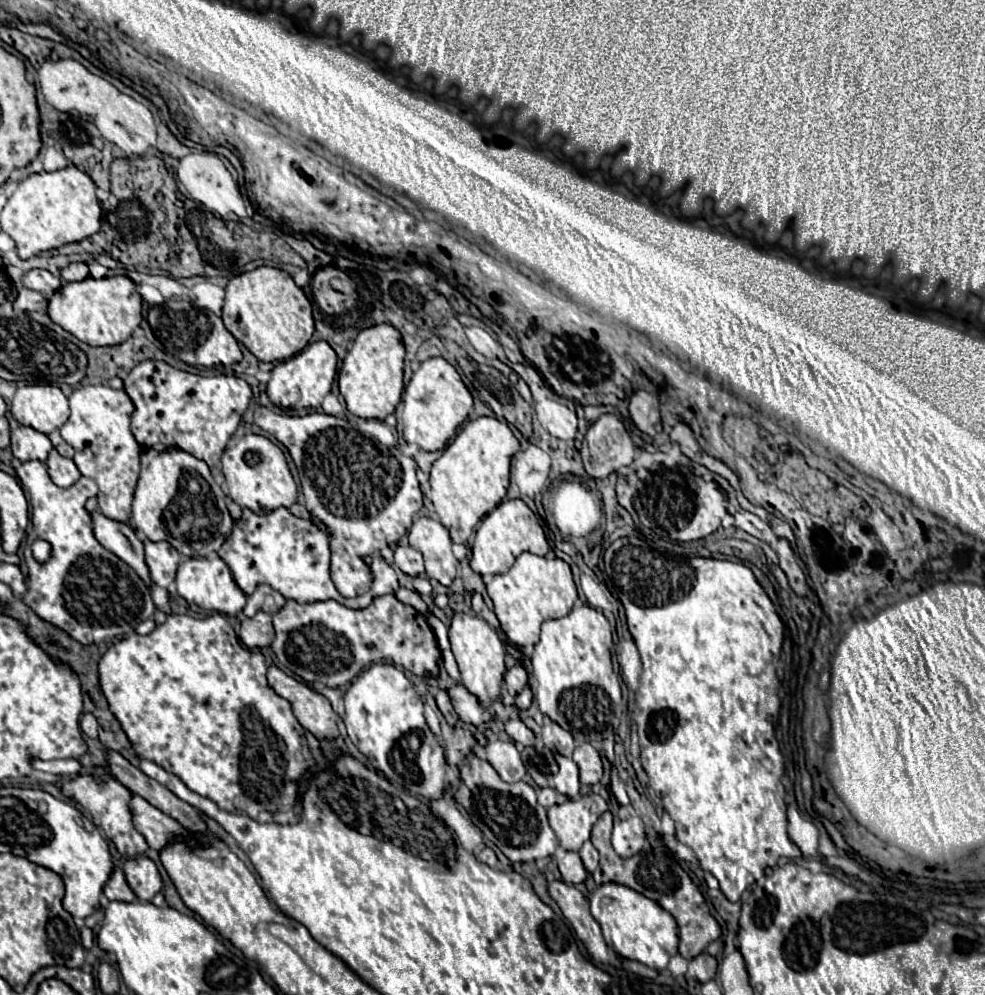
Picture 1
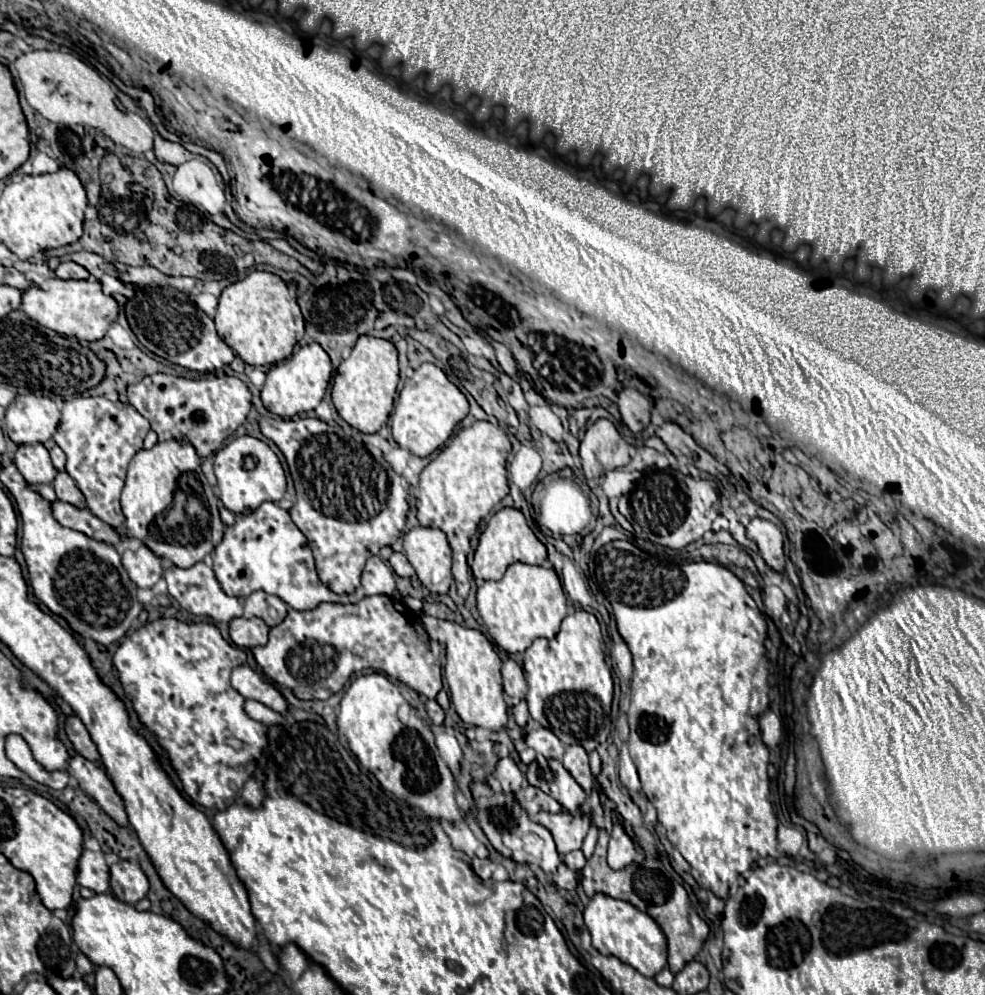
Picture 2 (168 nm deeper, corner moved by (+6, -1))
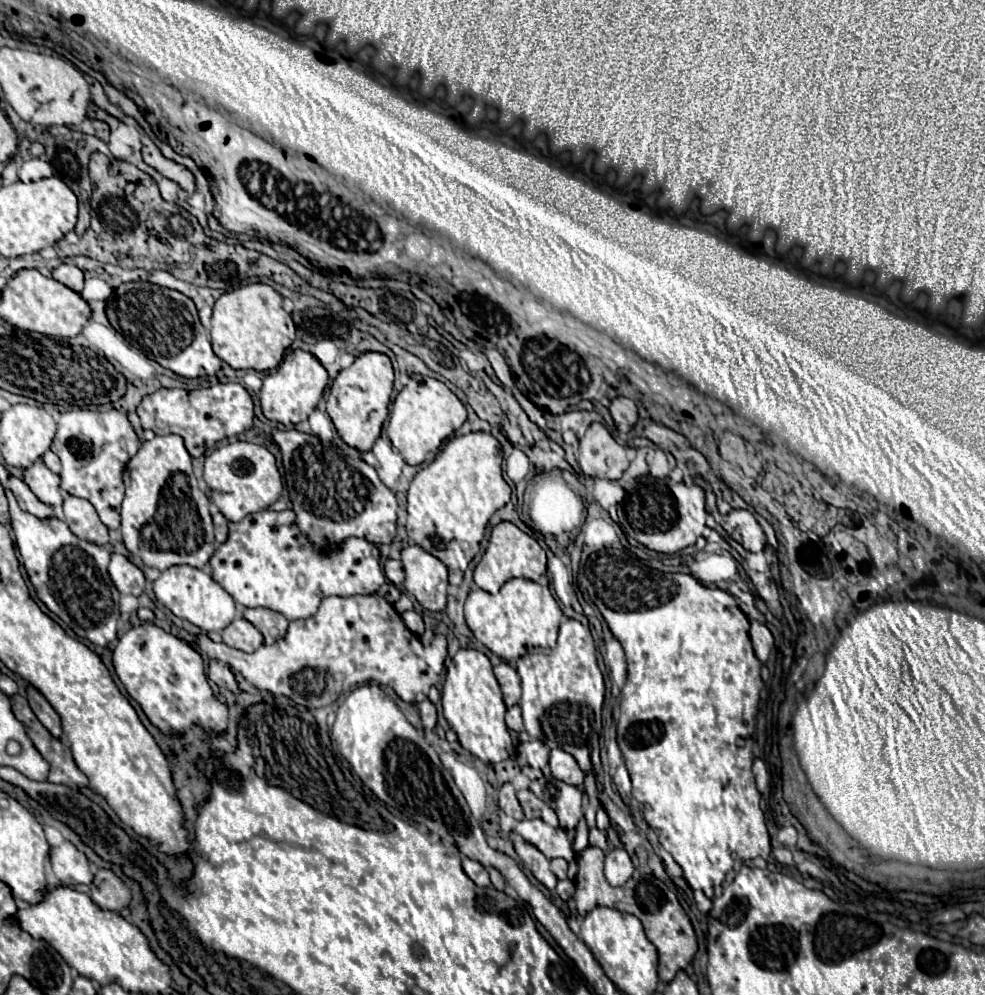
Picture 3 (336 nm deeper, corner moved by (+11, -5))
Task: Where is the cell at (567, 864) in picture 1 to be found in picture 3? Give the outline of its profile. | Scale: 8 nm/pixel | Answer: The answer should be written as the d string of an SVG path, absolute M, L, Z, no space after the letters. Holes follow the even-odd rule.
M564 879L564 881L558 881L556 885L556 893L560 895L560 899L568 901L572 895L574 895L574 881L571 879Z

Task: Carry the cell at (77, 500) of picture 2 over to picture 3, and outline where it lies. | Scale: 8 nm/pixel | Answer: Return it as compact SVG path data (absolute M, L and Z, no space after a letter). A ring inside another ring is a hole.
M64 493L64 523L78 535L84 537L96 545L106 545L108 543L108 529L100 521L96 509L92 507L90 501L84 501L80 497L74 497L70 493Z

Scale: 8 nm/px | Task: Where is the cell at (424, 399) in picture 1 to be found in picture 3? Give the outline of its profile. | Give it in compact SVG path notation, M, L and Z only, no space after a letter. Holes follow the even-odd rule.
M414 375L392 403L386 435L392 445L402 453L408 465L420 465L428 457L428 453L438 451L442 441L448 439L456 429L460 429L464 421L466 407L442 381L424 375Z

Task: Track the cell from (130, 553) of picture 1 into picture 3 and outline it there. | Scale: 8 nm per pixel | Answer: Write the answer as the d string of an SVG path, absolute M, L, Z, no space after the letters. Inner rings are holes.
M10 477L8 487L14 491L14 497L16 497L20 509L24 509L24 511L28 511L28 513L32 513L32 515L36 515L40 519L52 519L52 517L56 517L54 509L50 505L44 505L42 501L38 501L38 497L28 489L28 485L24 485L22 479Z

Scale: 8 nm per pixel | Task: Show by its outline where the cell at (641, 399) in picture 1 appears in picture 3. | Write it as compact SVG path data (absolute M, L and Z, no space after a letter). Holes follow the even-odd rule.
M628 397L612 399L610 413L612 413L612 419L614 419L614 423L616 423L620 433L628 433L636 425L636 421L638 421L638 407Z

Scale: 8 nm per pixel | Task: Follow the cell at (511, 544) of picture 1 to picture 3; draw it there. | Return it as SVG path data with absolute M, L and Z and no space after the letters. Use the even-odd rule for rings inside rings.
M500 521L498 525L494 525L490 533L486 553L482 555L480 563L473 571L473 580L480 589L488 593L496 593L512 577L524 577L530 581L538 581L544 573L546 573L546 553L538 545L538 541L526 535L524 531L520 531L510 521Z

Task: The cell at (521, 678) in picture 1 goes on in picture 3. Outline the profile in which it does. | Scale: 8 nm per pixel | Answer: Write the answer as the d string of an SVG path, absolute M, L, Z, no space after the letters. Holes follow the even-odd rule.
M500 663L494 667L494 675L502 687L506 707L516 705L520 701L520 677L518 677L516 669L510 667L508 663Z

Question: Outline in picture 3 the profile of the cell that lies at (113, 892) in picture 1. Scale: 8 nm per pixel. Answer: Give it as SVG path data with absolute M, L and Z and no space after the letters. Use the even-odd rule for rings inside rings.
M64 841L62 845L50 849L50 867L62 885L92 885L94 875L90 871L90 861L70 841Z

